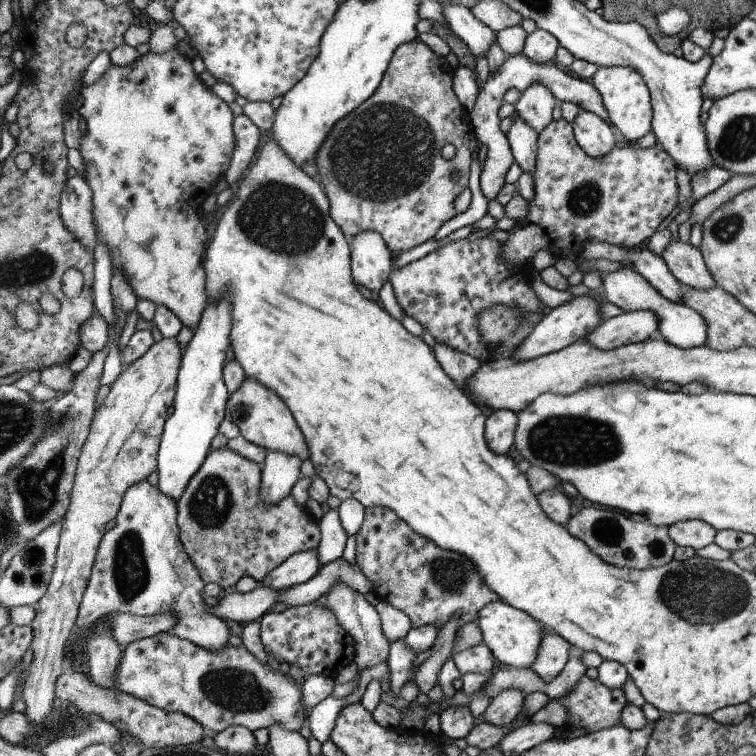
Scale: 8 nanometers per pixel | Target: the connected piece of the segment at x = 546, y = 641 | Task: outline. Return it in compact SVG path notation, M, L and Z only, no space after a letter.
M546 630L531 668L545 682L553 681L569 661L571 644L559 634Z

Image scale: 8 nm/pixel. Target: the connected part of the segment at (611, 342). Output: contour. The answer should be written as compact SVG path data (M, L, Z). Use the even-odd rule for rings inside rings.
M624 311L619 317L606 319L584 339L601 349L618 348L657 336L658 320L652 311Z

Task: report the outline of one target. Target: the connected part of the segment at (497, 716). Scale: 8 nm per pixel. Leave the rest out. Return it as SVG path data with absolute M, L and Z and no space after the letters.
M517 690L500 692L498 697L489 702L481 720L497 727L510 727L514 718L523 710L524 698L525 695Z

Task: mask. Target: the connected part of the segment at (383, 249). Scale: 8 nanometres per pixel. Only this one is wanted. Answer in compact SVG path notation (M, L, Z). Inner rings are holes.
M372 229L357 232L348 240L351 246L351 273L353 280L365 286L368 290L372 290L372 292L379 292L382 285L391 278L391 272L393 271L392 259L395 254L392 254L388 248L384 237Z

